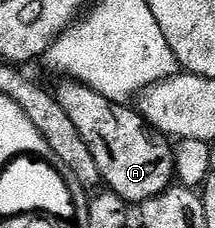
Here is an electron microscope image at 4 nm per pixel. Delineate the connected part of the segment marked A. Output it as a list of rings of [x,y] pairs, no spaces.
[[[61,83],[64,84],[54,91],[58,105],[66,109],[70,121],[74,121],[78,133],[82,133],[82,141],[90,145],[90,153],[94,153],[98,173],[107,190],[122,197],[129,205],[139,205],[173,186],[176,179],[173,144],[148,126],[139,110],[132,108],[131,111],[123,102],[102,97],[84,83]]]

